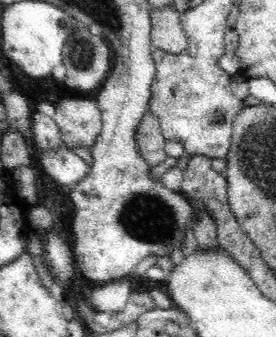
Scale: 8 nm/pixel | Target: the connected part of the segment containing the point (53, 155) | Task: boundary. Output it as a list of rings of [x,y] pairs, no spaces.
[[[64,142],[58,150],[48,150],[38,154],[42,170],[58,184],[74,188],[80,180],[88,176],[88,164],[74,154],[72,148],[68,148]]]

